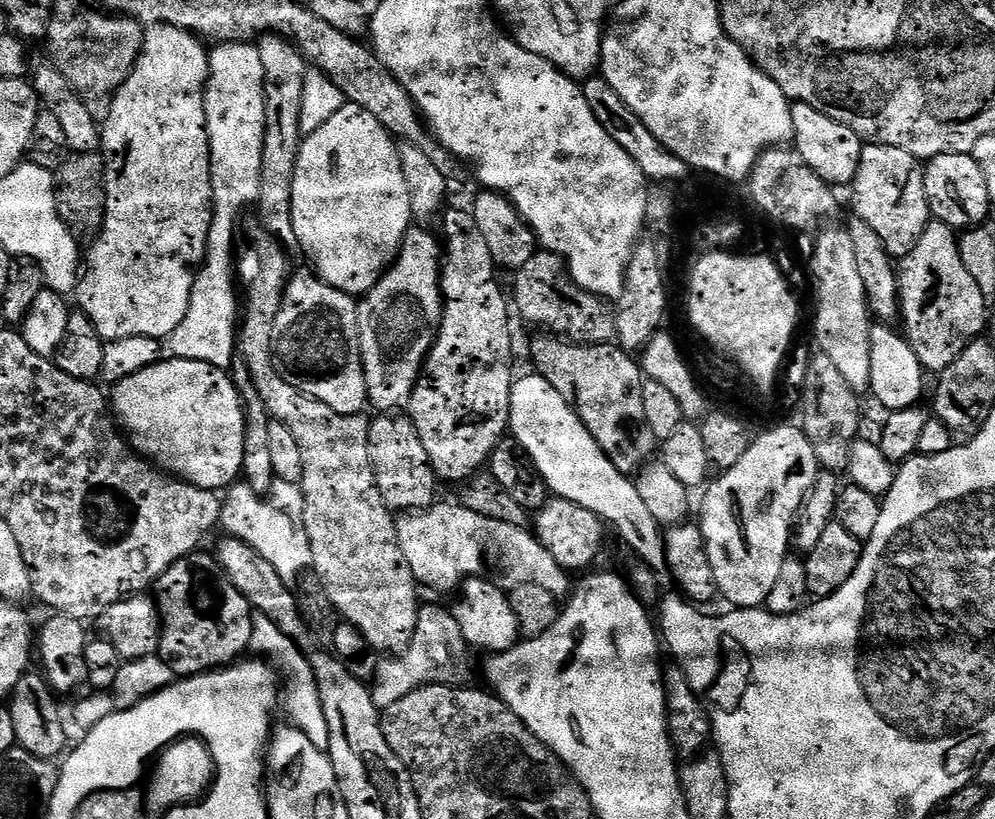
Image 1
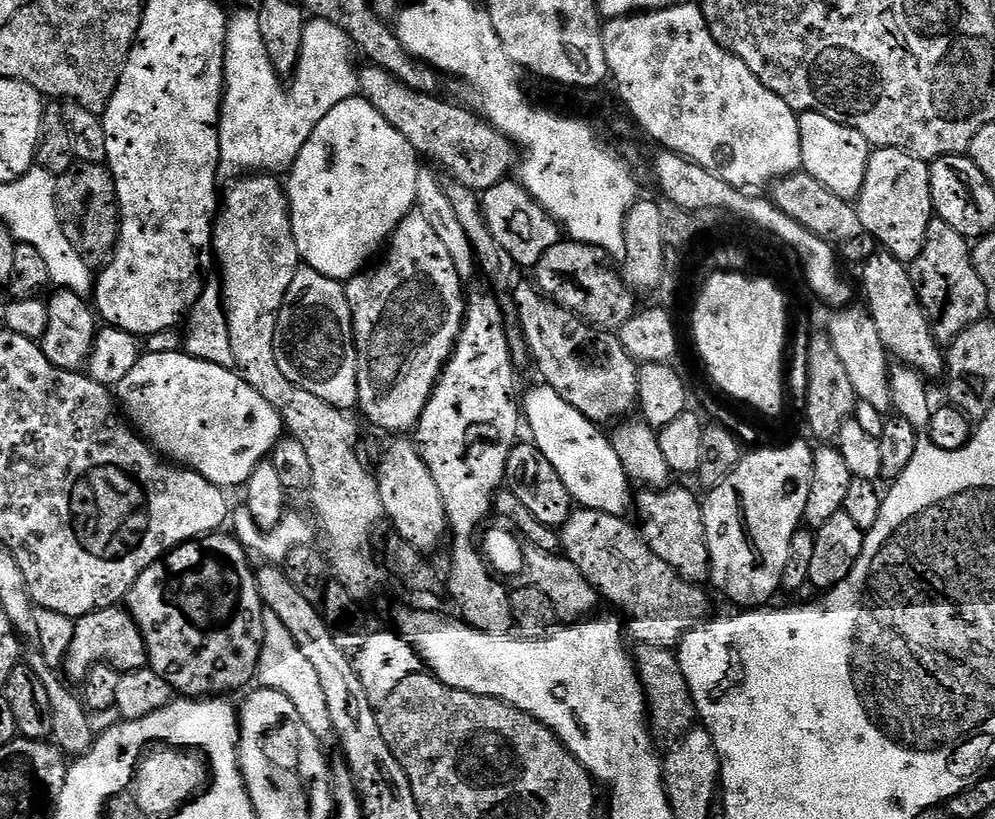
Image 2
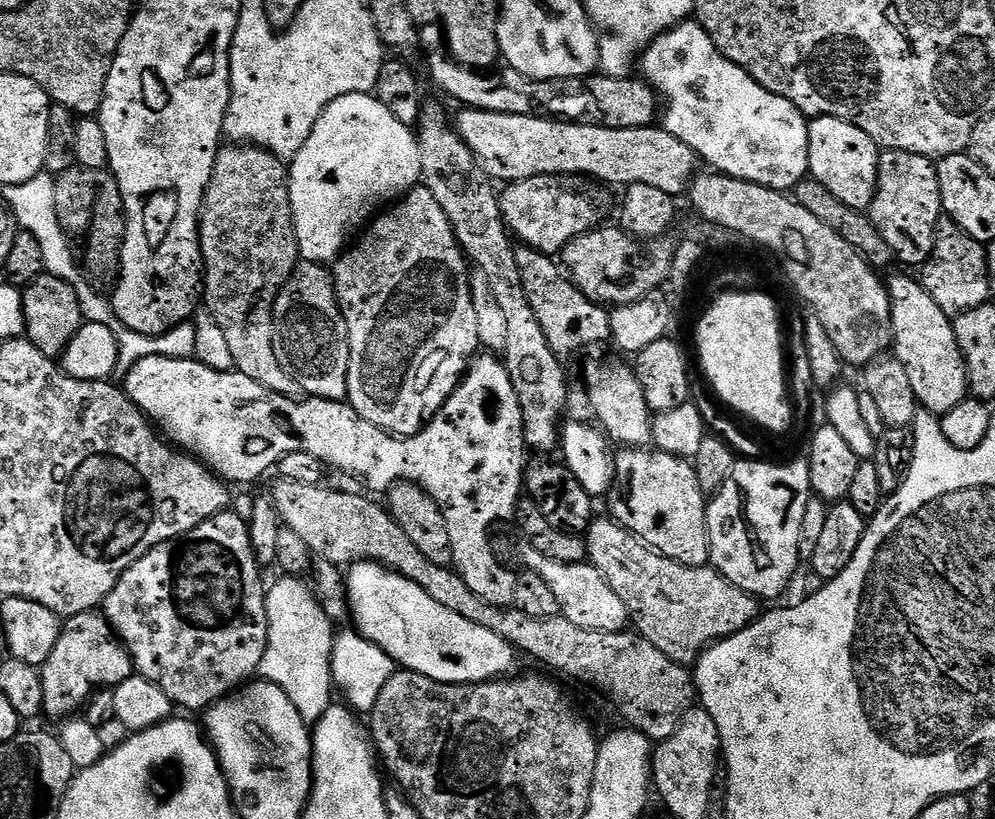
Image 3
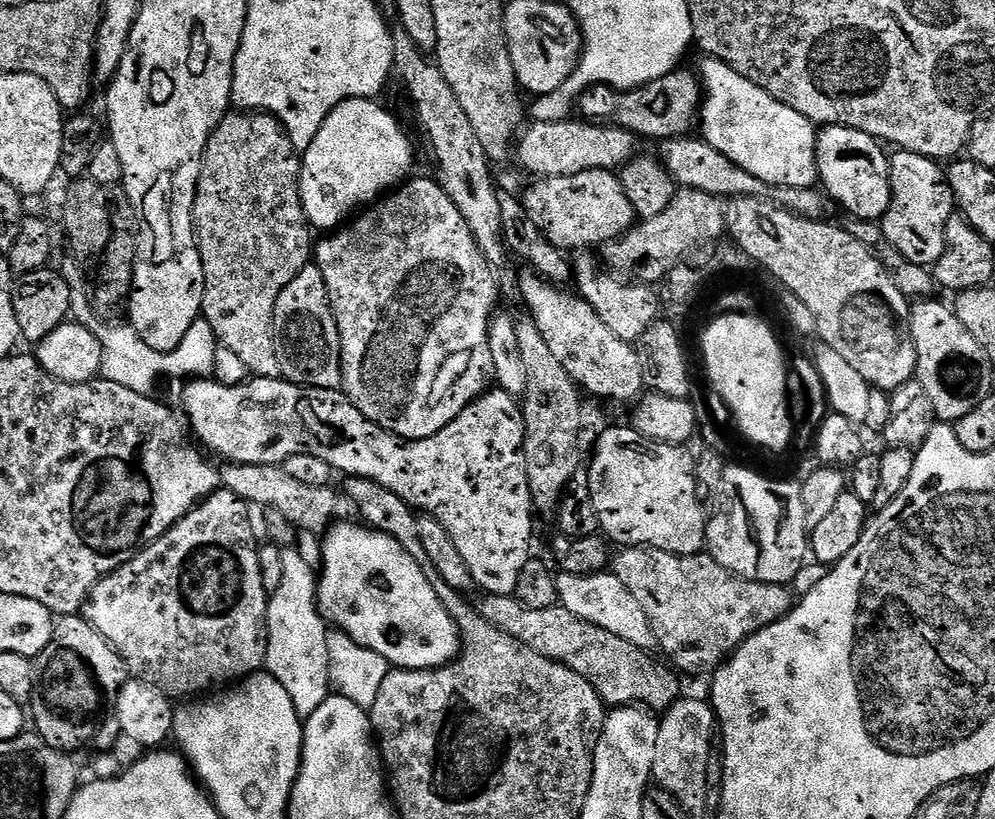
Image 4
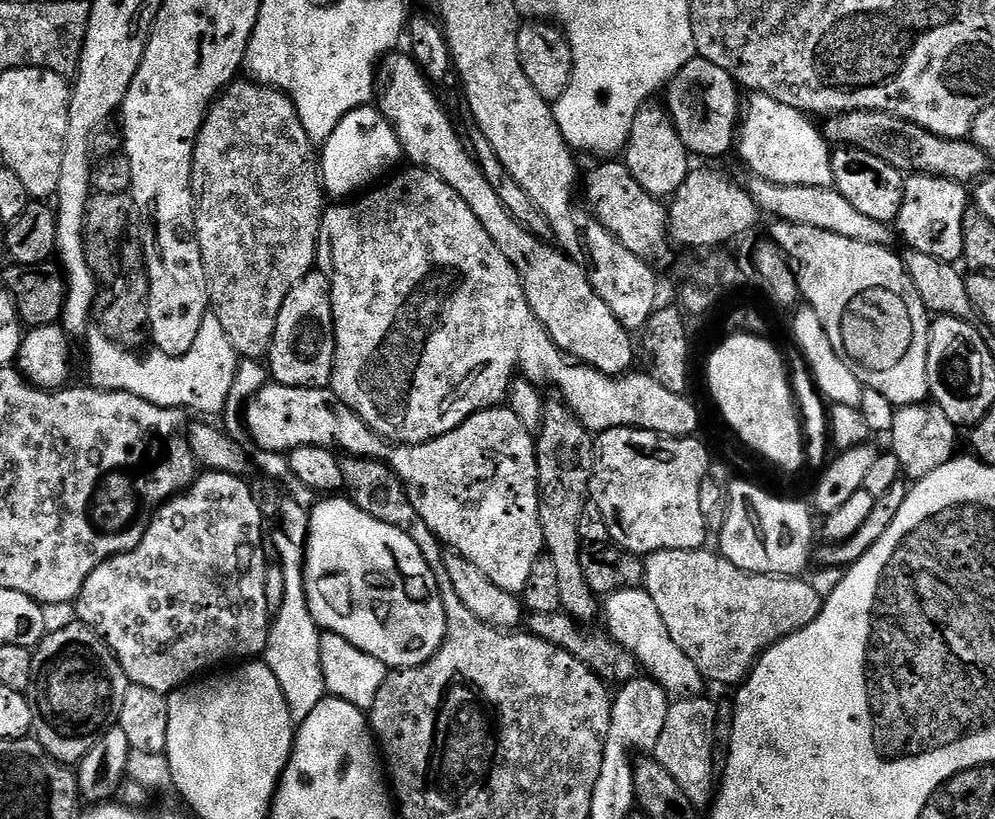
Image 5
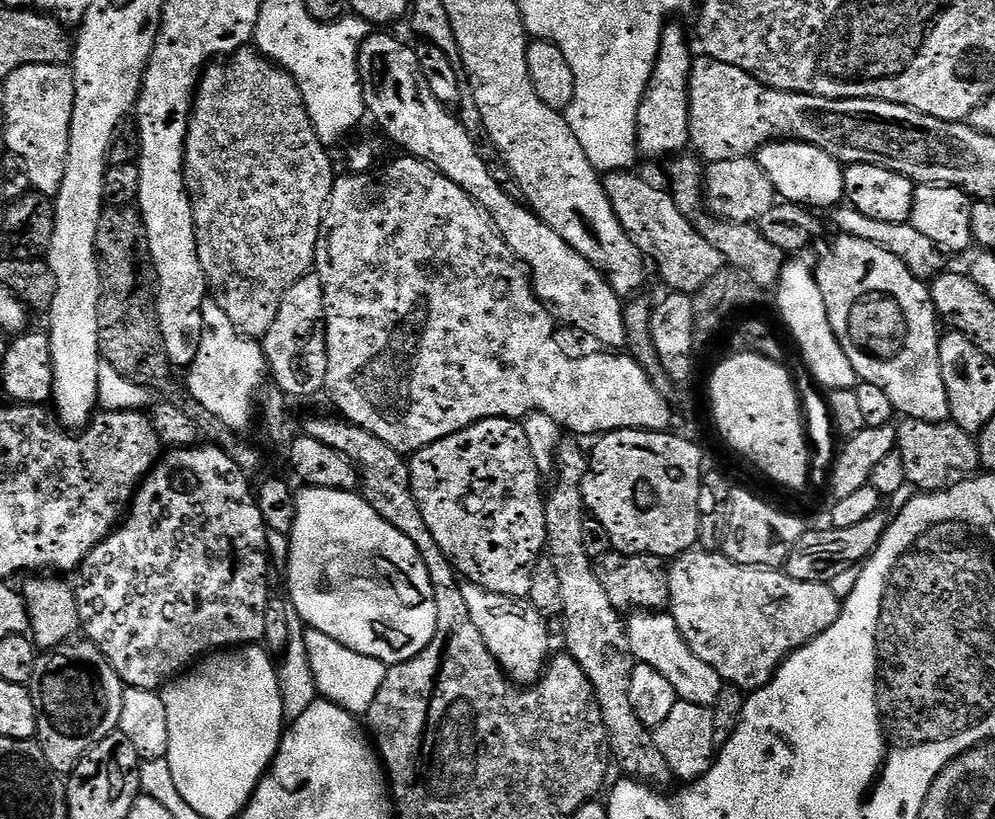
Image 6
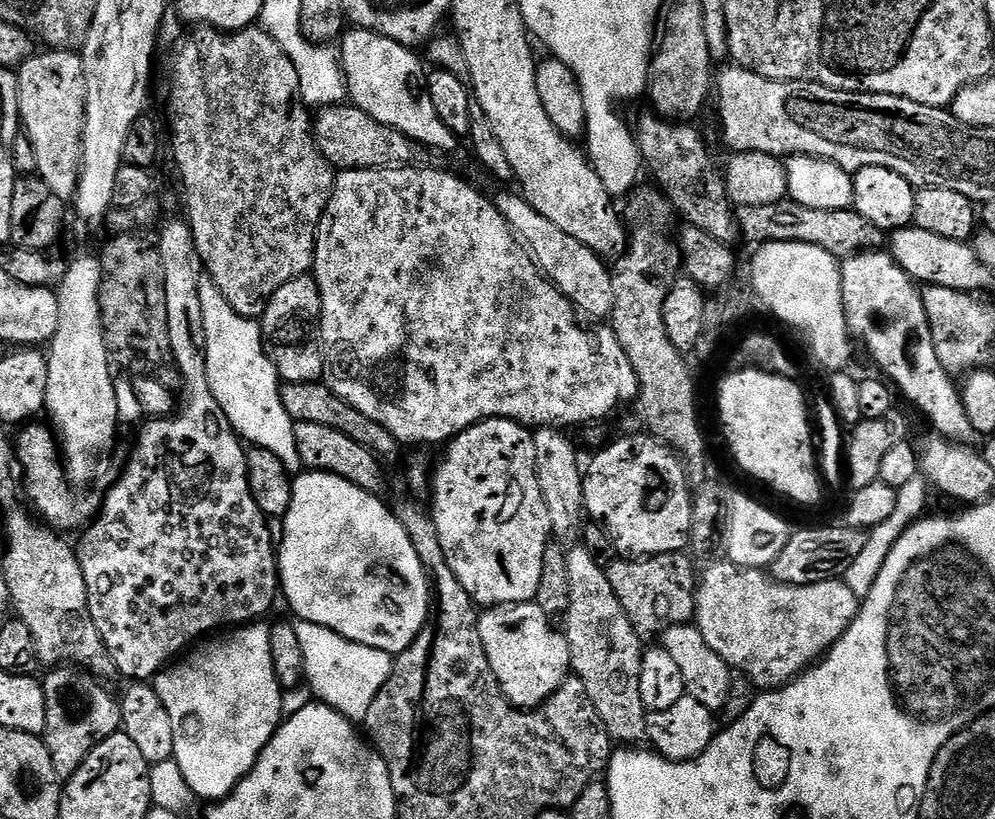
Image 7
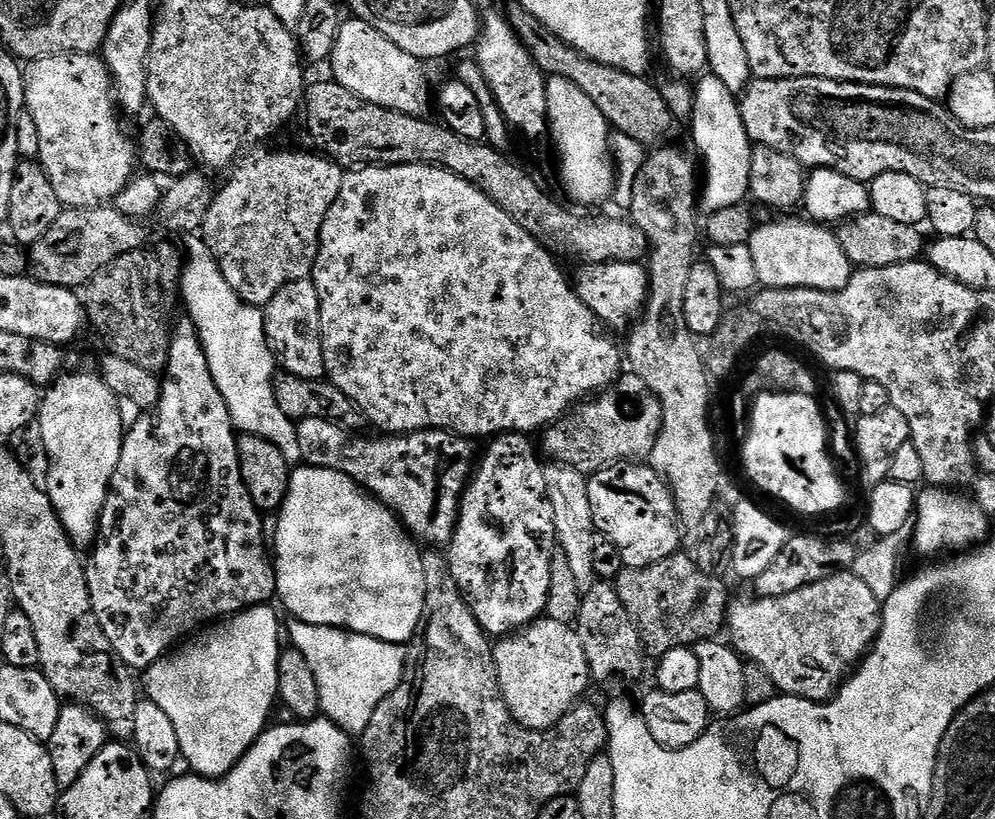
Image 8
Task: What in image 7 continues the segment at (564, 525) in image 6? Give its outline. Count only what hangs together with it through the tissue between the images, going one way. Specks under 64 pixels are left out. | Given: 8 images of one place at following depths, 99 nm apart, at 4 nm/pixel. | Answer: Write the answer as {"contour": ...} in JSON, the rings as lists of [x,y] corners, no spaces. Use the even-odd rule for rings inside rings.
{"contour":[[[577,546],[568,548],[564,561],[570,586],[570,602],[566,613],[568,628],[566,635],[570,642],[572,655],[572,672],[575,679],[586,686],[586,694],[590,694],[590,702],[594,702],[594,710],[598,710],[598,718],[608,731],[608,737],[620,746],[640,746],[648,740],[646,722],[648,712],[642,702],[640,679],[642,678],[642,662],[644,661],[645,645],[642,638],[634,630],[630,618],[626,618],[626,610],[622,610],[622,602],[618,602],[618,594],[614,594],[614,586],[610,586],[610,578],[602,565],[589,554],[587,548]]]}

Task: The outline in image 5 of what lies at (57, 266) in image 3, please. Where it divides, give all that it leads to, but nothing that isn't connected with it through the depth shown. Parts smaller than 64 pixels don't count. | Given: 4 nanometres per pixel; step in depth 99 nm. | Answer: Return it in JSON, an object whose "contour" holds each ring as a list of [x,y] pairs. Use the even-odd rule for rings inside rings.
{"contour":[[[214,314],[202,318],[202,326],[198,330],[198,338],[194,338],[194,346],[184,356],[168,356],[165,352],[152,350],[149,356],[135,356],[135,351],[114,343],[104,336],[99,327],[89,327],[86,333],[88,340],[88,376],[91,387],[104,388],[107,392],[129,392],[138,398],[146,398],[146,402],[154,402],[163,408],[183,408],[196,412],[205,412],[205,417],[223,413],[227,395],[231,392],[238,365],[238,357],[230,338],[226,338],[226,330],[222,330],[222,322]]]}

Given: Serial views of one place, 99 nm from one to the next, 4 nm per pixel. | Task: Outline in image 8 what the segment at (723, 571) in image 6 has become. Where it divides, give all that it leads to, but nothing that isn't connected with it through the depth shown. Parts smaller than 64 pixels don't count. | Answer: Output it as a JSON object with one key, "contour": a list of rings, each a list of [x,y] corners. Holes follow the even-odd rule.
{"contour":[[[852,570],[802,586],[802,590],[794,590],[782,598],[751,599],[733,599],[729,603],[727,639],[745,661],[753,660],[756,668],[761,668],[770,676],[777,693],[797,696],[800,700],[827,702],[833,699],[849,673],[868,655],[880,634],[882,604]]]}

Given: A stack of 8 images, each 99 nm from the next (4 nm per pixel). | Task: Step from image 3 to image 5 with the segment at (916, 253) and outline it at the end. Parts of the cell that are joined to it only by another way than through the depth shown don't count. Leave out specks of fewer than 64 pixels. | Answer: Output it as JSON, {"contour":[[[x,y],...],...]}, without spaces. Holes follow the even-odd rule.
{"contour":[[[912,174],[904,181],[904,197],[894,224],[904,235],[907,247],[914,252],[930,254],[942,262],[956,262],[964,252],[964,219],[970,207],[970,192],[957,180],[941,176]]]}

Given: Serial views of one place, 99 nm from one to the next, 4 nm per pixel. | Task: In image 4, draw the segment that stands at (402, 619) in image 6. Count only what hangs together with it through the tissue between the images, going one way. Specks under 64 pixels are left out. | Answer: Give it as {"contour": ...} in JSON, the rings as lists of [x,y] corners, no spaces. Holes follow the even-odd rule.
{"contour":[[[356,522],[333,523],[323,537],[324,562],[318,580],[321,616],[329,625],[345,632],[362,646],[382,654],[389,665],[400,670],[440,668],[455,660],[461,646],[460,632],[446,606],[442,606],[438,594],[434,594],[434,586],[430,586],[424,569],[414,562],[414,558],[410,558],[408,551],[392,536],[352,523]]]}

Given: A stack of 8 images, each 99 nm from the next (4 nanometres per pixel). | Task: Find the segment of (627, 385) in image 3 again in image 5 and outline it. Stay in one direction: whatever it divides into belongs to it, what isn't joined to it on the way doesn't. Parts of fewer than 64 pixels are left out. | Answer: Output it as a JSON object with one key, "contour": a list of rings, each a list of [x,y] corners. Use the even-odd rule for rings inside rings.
{"contour":[[[400,50],[389,52],[377,67],[374,100],[378,105],[378,111],[390,121],[392,129],[400,139],[400,151],[406,160],[408,156],[407,163],[424,168],[427,172],[442,178],[442,182],[449,184],[466,201],[470,210],[474,210],[474,218],[482,222],[482,230],[486,230],[486,234],[494,238],[494,246],[498,246],[498,250],[502,250],[502,254],[506,254],[508,261],[516,267],[530,310],[534,310],[538,322],[542,322],[542,326],[548,331],[548,337],[555,342],[561,352],[567,354],[573,361],[589,364],[591,368],[597,368],[599,372],[604,372],[608,376],[625,375],[634,364],[634,340],[633,337],[632,340],[628,337],[631,336],[629,329],[624,328],[622,322],[614,318],[614,314],[610,314],[610,306],[606,306],[606,302],[598,298],[594,286],[588,281],[588,275],[579,264],[565,256],[559,247],[539,240],[535,234],[525,230],[524,225],[508,213],[506,206],[502,206],[502,198],[498,198],[494,186],[490,186],[490,182],[482,174],[476,157],[466,147],[461,133],[459,131],[456,133],[447,112],[440,106],[432,89],[434,89],[433,85],[421,72],[412,56],[408,54],[403,56]]]}

